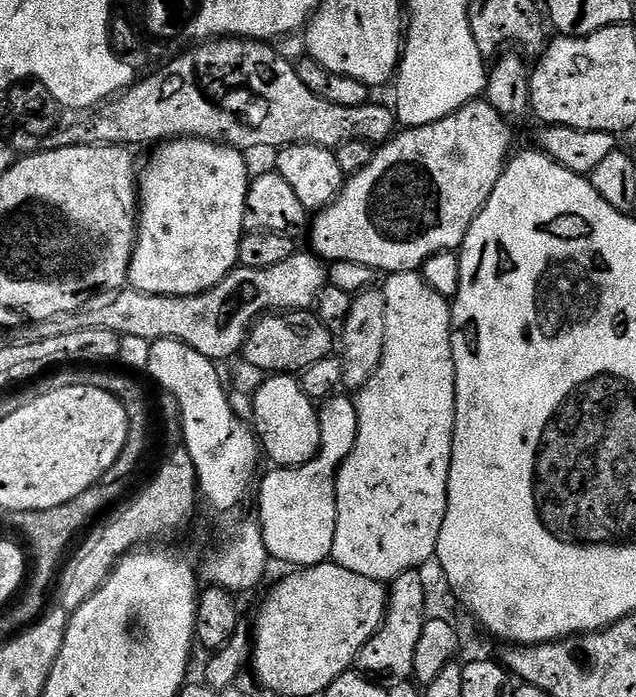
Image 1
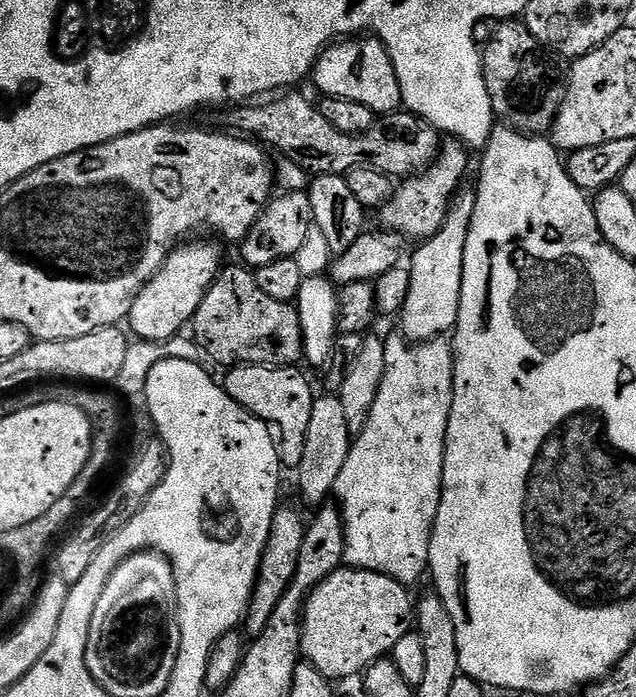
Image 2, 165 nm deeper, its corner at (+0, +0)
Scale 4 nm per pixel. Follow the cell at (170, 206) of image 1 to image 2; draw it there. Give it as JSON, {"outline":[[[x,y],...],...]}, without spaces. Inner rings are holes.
{"outline":[[[184,242],[173,248],[164,265],[153,274],[152,281],[134,298],[126,321],[133,337],[142,340],[169,340],[172,336],[181,335],[191,325],[198,306],[202,306],[202,298],[206,298],[208,288],[222,271],[222,263],[220,264],[218,245],[188,243],[192,242]]]}

